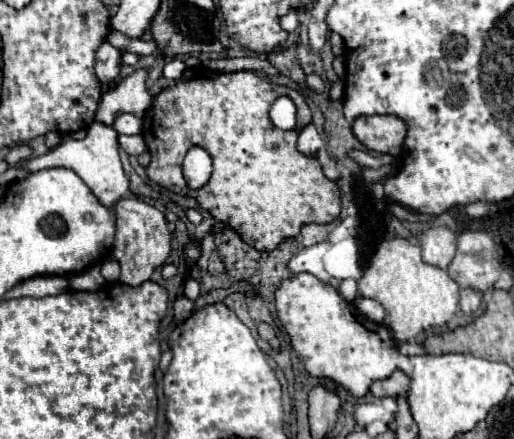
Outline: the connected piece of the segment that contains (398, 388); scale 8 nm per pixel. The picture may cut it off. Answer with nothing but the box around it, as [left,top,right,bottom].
[370,369,410,397]

